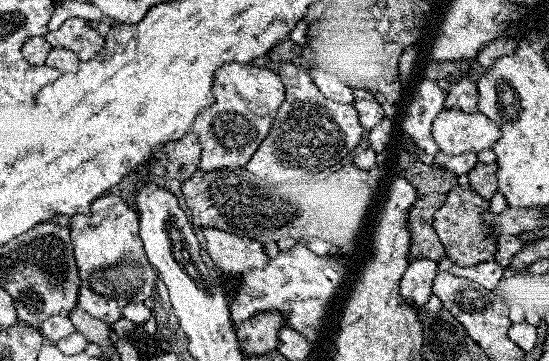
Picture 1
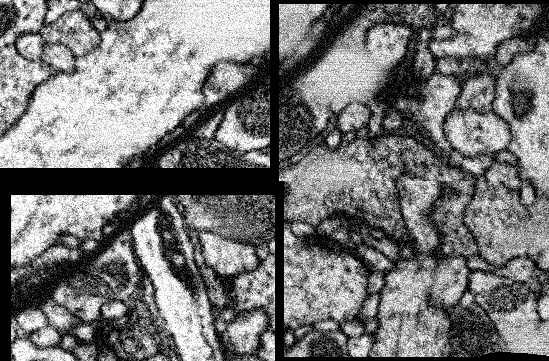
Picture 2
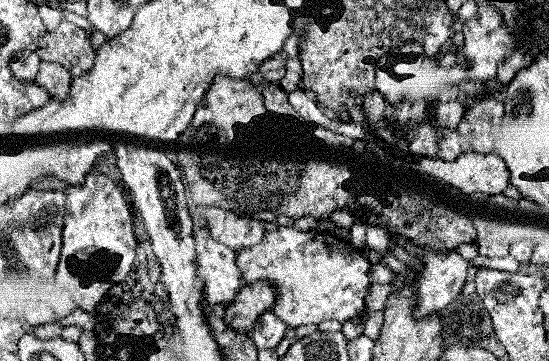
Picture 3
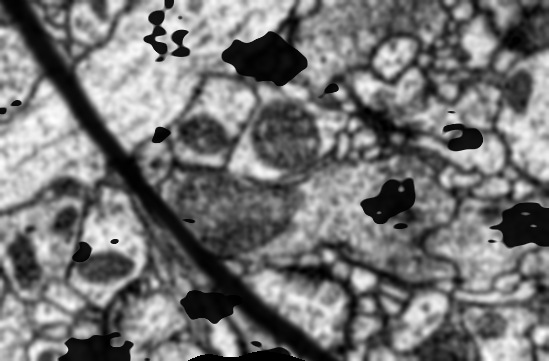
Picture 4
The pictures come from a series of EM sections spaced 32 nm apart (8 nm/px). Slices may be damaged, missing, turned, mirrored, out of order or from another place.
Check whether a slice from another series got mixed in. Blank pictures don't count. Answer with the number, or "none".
none

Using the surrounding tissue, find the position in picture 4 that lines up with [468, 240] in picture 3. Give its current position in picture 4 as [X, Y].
[451, 276]

